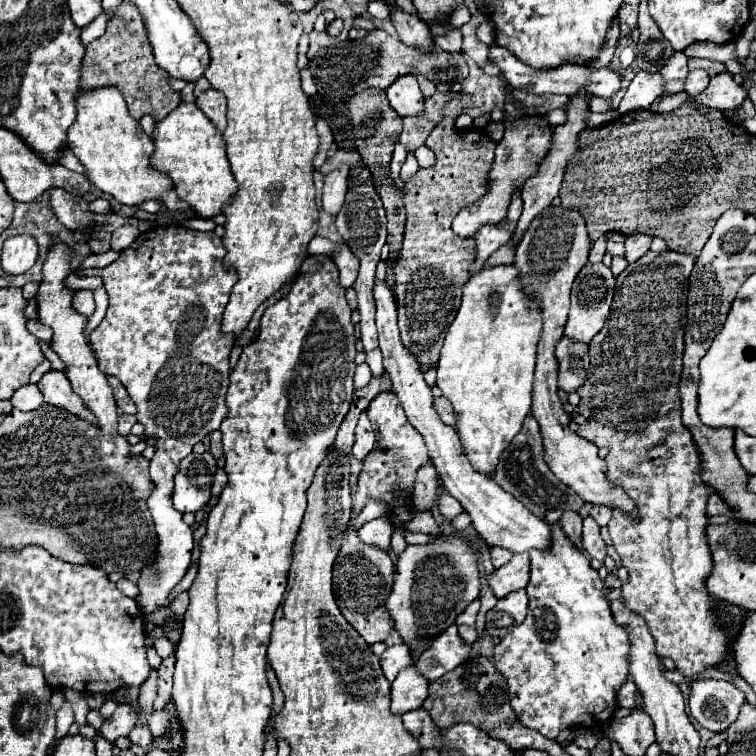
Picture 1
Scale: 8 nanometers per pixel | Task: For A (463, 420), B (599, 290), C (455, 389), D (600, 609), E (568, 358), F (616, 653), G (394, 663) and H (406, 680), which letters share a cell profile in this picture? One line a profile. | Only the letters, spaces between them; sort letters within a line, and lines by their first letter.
A C
B
D F
E
G
H

